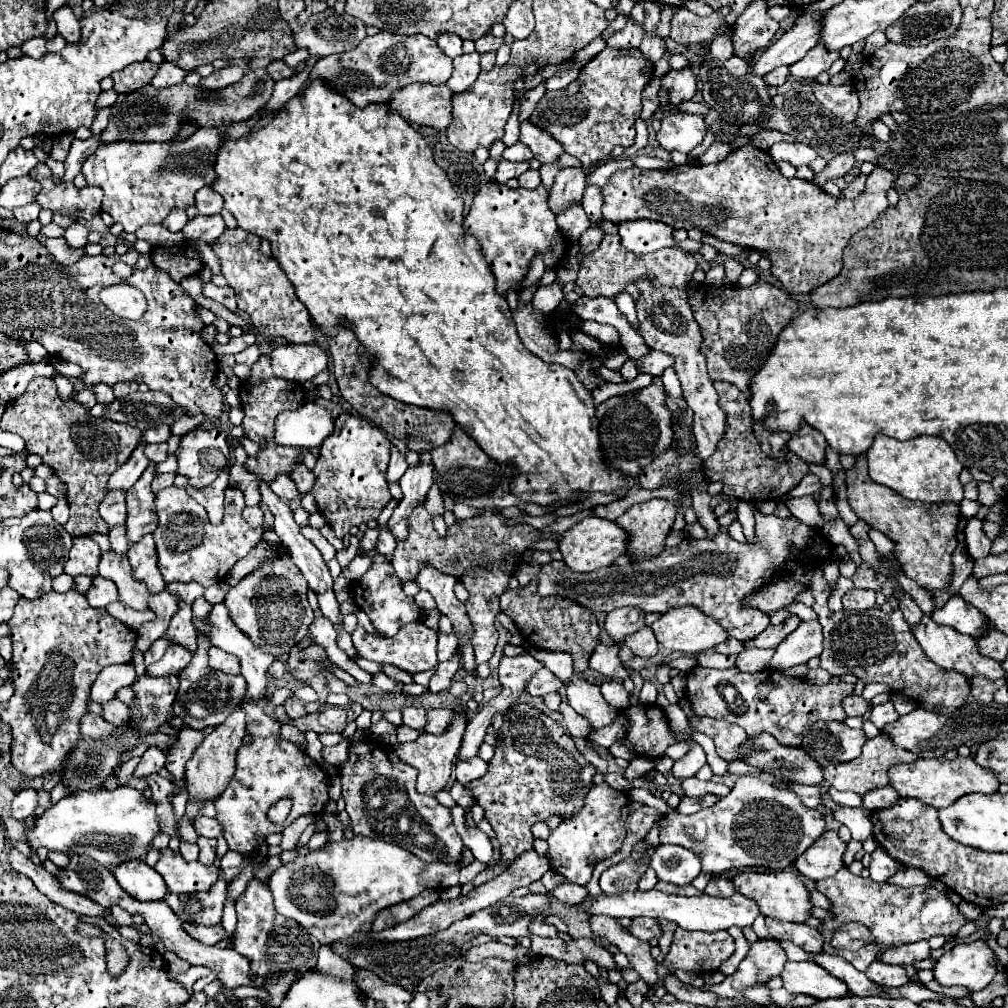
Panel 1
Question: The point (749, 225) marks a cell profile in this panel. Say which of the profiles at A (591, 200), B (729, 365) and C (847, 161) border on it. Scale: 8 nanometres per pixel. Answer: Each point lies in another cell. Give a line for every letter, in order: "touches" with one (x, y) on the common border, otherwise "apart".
A: touches (602, 203)
B: touches (785, 291)
C: touches (817, 184)

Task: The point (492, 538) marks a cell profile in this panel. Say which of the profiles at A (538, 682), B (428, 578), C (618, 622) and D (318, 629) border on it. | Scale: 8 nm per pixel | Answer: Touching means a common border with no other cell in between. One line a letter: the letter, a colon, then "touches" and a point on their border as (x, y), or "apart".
A: apart
B: touches (437, 569)
C: apart
D: apart

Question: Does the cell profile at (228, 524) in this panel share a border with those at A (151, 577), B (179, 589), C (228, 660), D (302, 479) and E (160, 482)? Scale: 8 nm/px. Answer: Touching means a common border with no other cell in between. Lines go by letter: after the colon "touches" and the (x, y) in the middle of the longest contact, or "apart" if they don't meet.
A: touches (157, 560)
B: touches (188, 581)
C: apart
D: apart
E: touches (164, 488)

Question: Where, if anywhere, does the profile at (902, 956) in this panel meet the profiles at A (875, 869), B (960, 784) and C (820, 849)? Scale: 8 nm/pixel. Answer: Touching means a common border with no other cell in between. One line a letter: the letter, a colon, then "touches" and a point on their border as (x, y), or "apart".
A: apart
B: apart
C: apart

